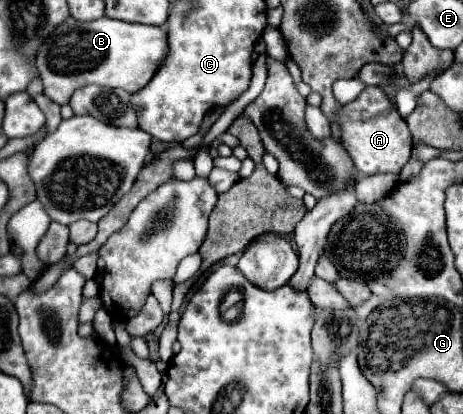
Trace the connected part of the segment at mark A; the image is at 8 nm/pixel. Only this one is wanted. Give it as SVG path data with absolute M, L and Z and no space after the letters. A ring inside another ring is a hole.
M365 87L353 103L339 109L339 131L343 137L341 145L361 175L399 173L411 157L413 147L407 123L381 87Z

